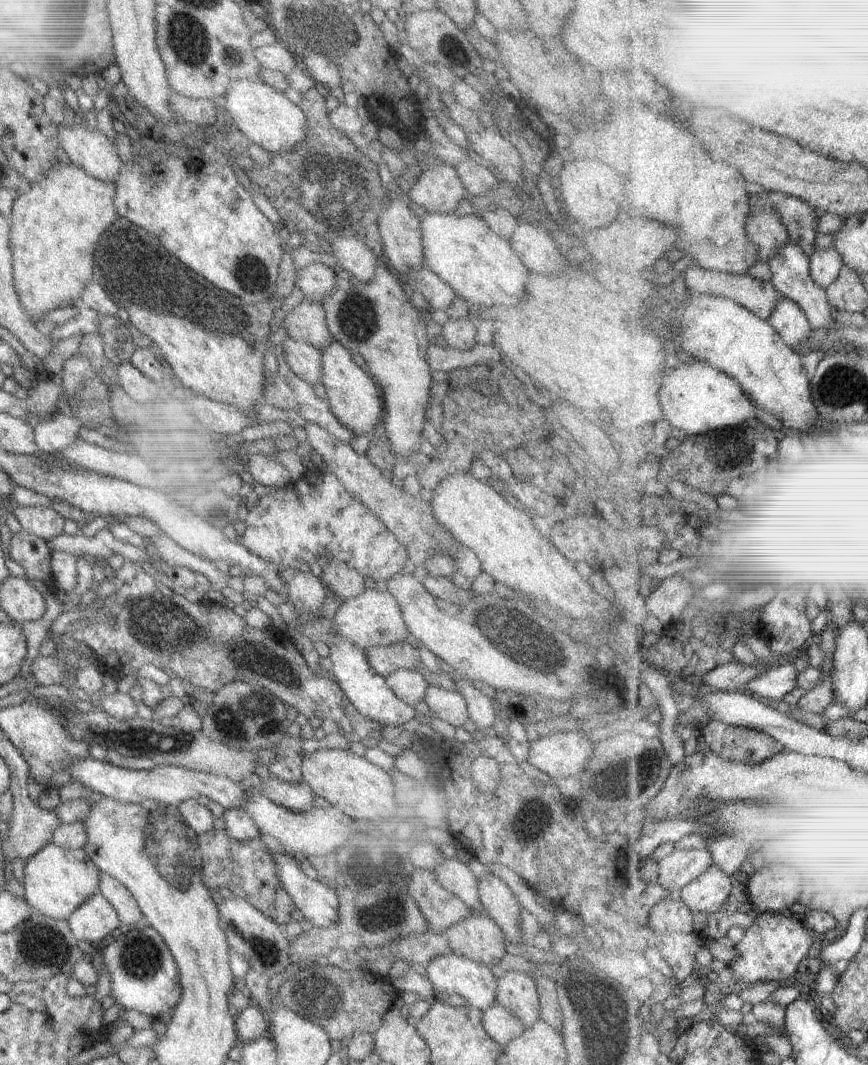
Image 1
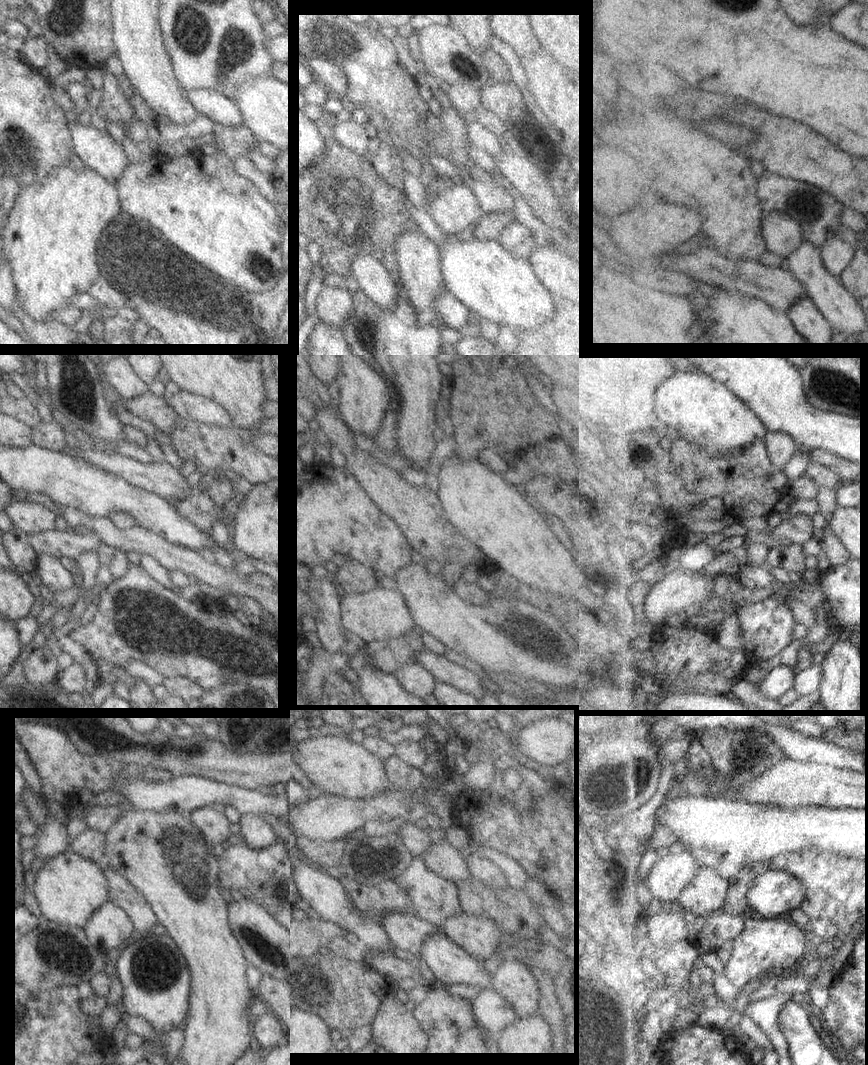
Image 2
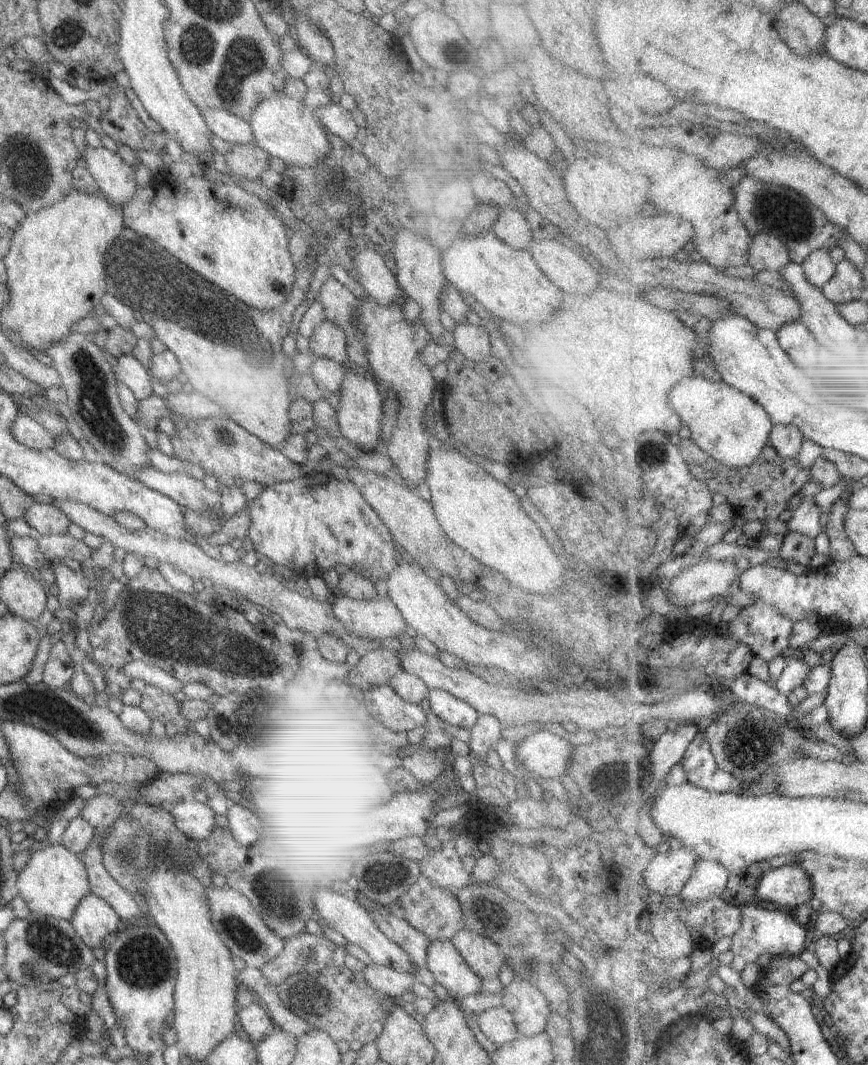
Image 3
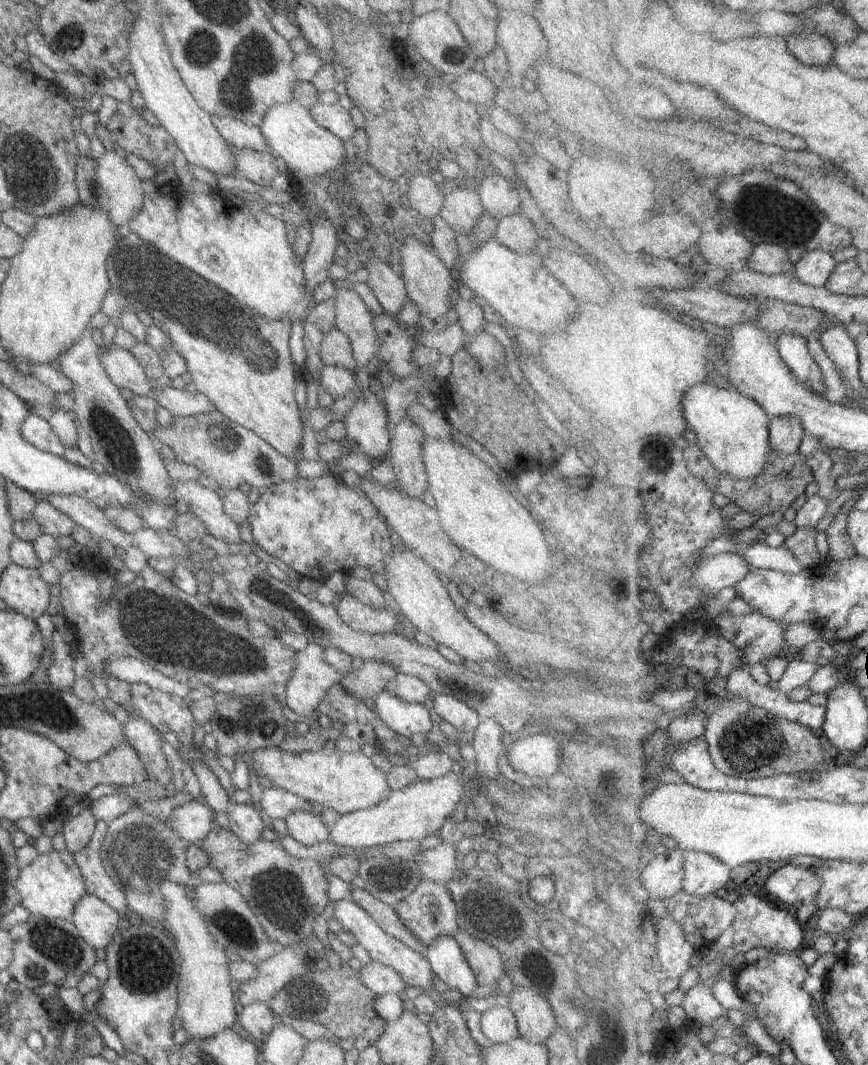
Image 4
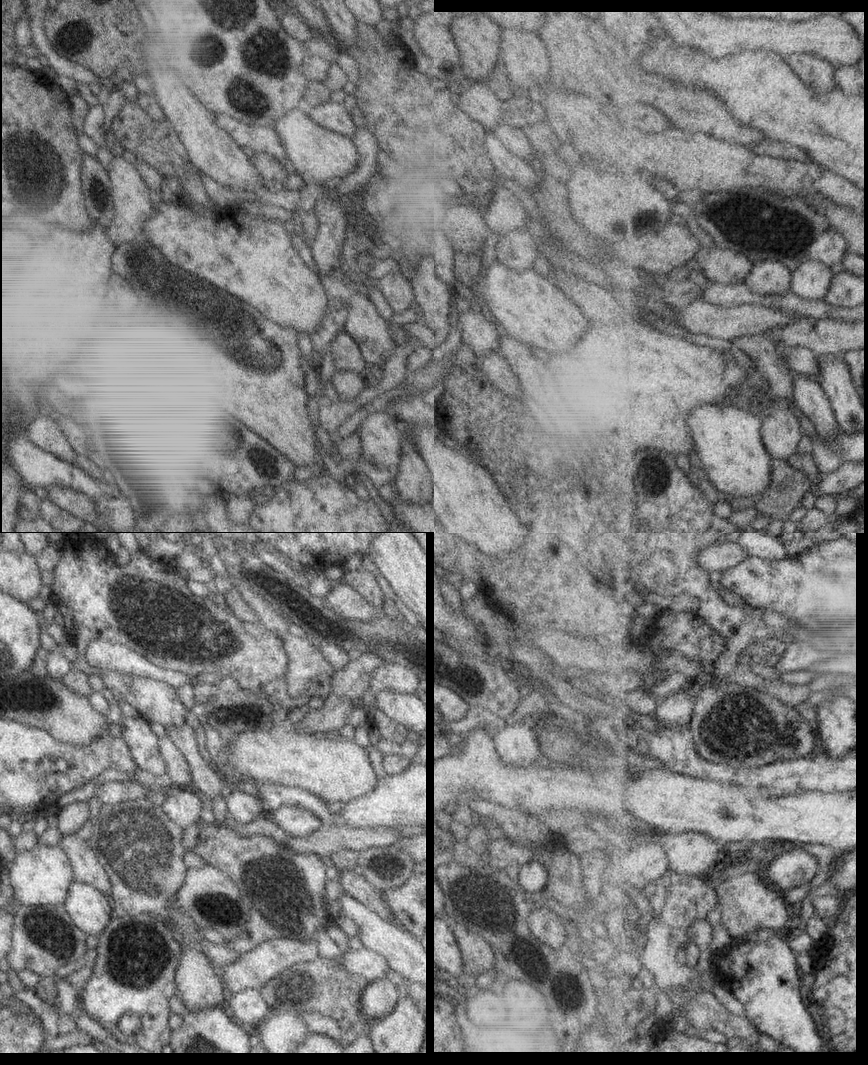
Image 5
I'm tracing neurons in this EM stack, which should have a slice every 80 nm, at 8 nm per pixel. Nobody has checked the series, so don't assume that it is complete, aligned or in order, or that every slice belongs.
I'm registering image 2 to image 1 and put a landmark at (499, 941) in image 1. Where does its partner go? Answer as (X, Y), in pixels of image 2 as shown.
(494, 928)

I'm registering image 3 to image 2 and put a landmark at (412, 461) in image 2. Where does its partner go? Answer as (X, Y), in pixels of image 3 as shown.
(405, 467)

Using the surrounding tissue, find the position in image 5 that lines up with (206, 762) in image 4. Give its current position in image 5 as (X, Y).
(197, 749)

